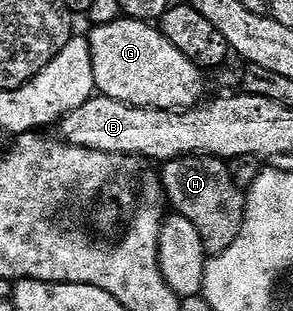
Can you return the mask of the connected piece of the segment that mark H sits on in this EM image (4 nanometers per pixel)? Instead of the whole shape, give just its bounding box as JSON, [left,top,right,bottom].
[160,154,246,255]

